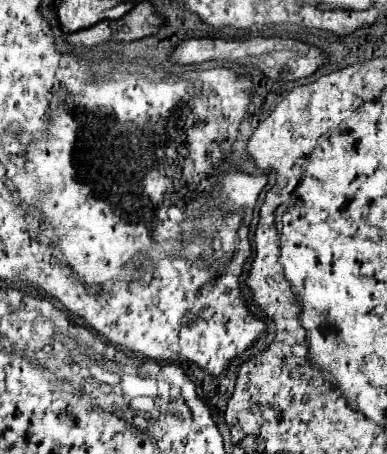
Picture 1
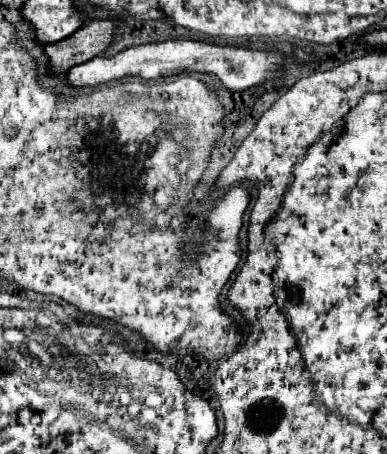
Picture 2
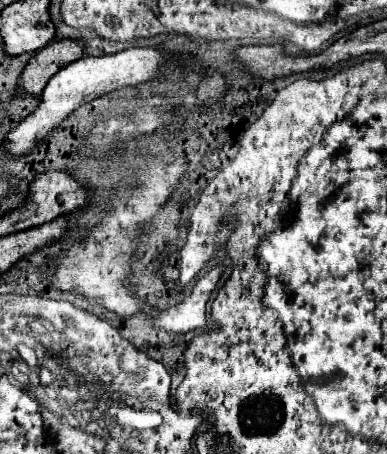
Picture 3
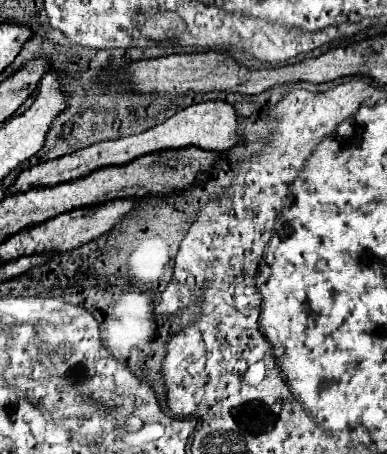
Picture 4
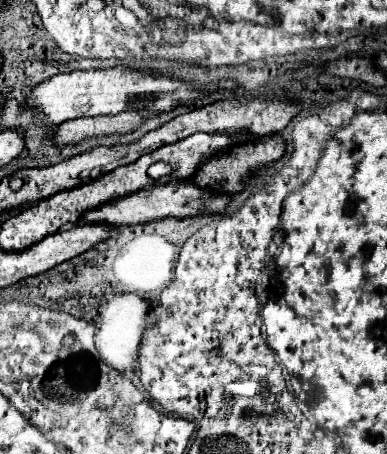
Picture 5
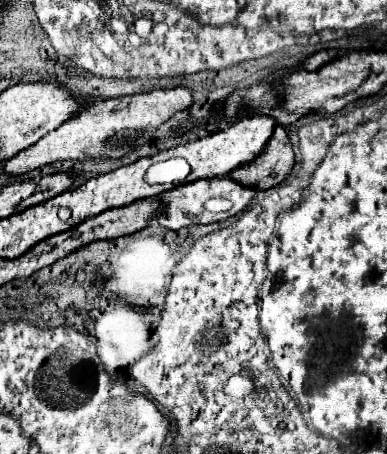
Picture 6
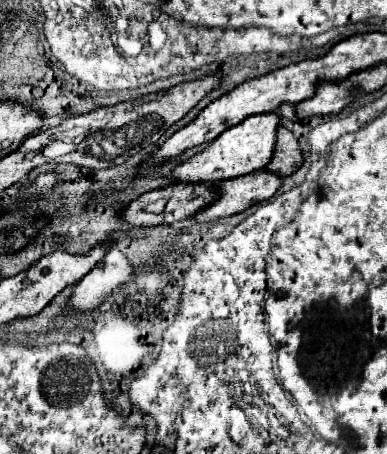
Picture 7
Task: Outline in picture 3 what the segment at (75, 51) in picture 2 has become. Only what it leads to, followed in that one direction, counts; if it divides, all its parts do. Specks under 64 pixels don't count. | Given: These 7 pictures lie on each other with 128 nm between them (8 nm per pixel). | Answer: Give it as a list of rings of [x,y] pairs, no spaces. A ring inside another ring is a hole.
[[[54,40],[52,44],[44,46],[36,52],[36,56],[28,62],[26,70],[20,76],[20,86],[26,88],[30,94],[40,94],[48,80],[64,66],[72,64],[74,60],[84,56],[84,42],[82,40]]]

